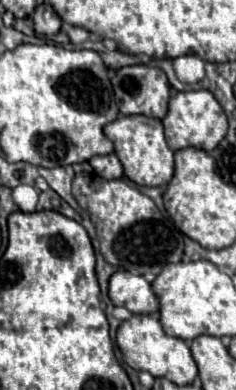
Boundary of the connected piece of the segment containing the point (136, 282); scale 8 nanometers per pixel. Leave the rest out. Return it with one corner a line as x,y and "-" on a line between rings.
120,270
120,272
112,274
112,278
110,278
110,292
108,294
110,294
110,300
116,306
124,306
132,314
158,314
158,300
156,300
156,296
152,292
152,286
144,280
144,276

